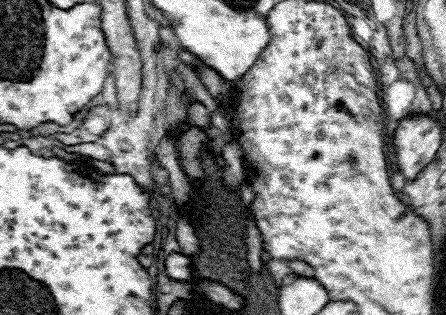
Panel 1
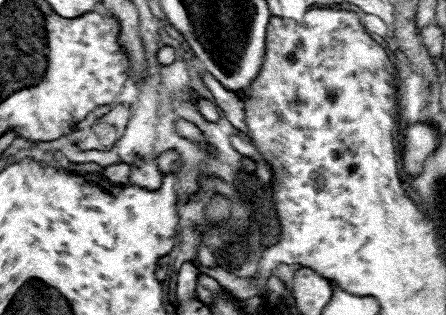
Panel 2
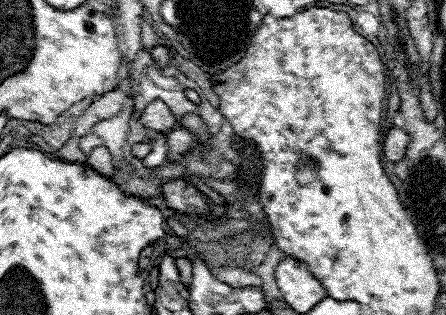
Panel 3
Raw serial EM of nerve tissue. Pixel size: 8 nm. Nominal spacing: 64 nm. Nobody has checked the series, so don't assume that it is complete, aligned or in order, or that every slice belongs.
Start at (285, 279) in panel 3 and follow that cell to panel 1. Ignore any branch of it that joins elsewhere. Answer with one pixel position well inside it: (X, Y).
(301, 299)

